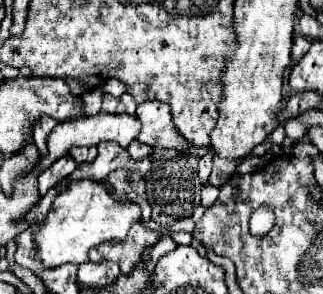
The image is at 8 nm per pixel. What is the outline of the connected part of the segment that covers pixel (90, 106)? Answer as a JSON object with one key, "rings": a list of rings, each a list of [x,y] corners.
{"rings":[[[94,88],[94,90],[84,92],[82,98],[84,98],[84,112],[88,116],[100,112],[100,104],[102,104],[102,90],[100,88]]]}

